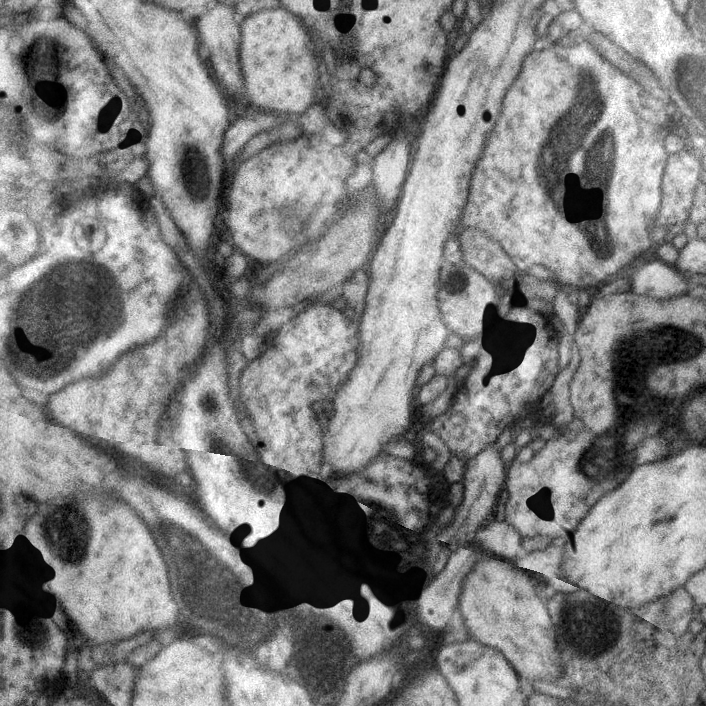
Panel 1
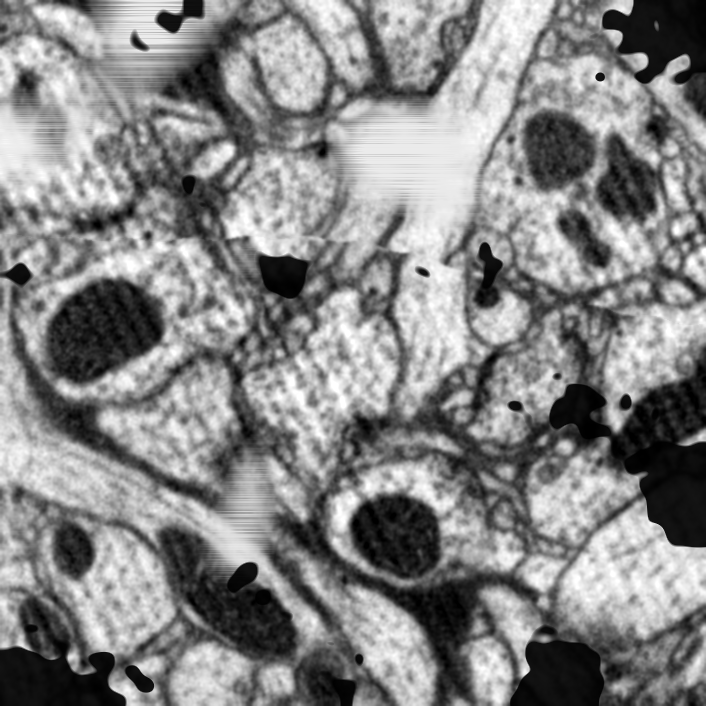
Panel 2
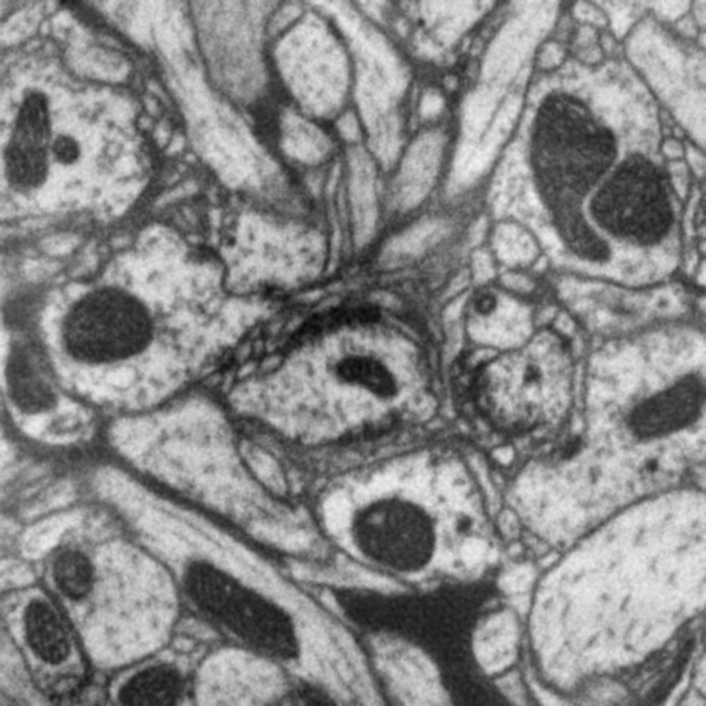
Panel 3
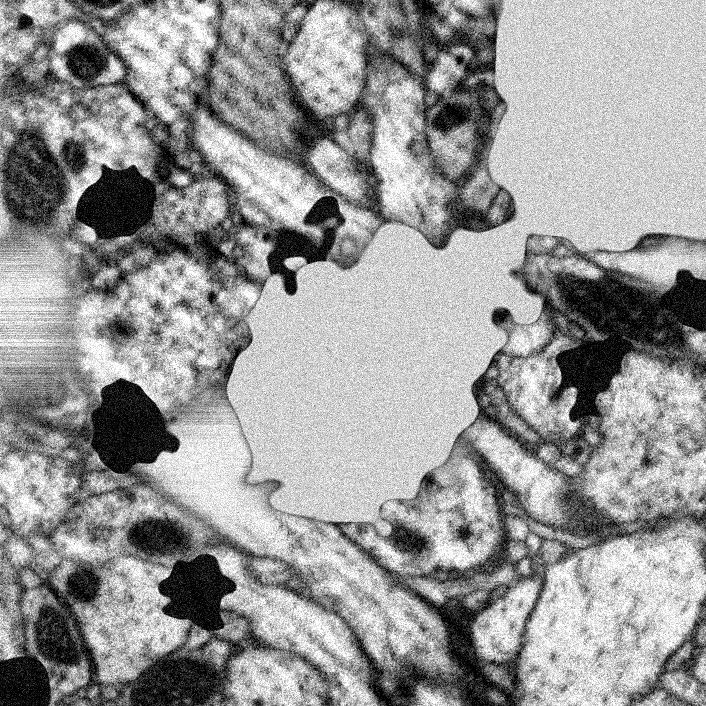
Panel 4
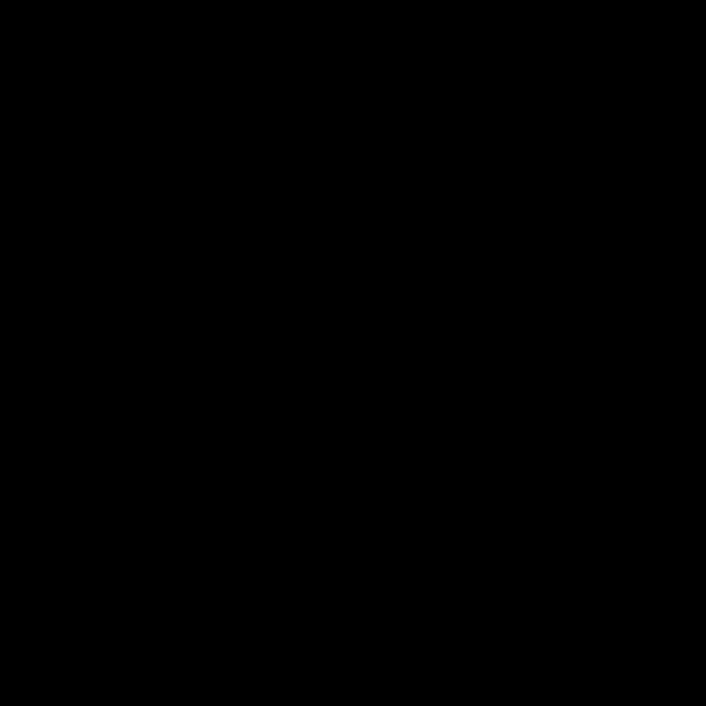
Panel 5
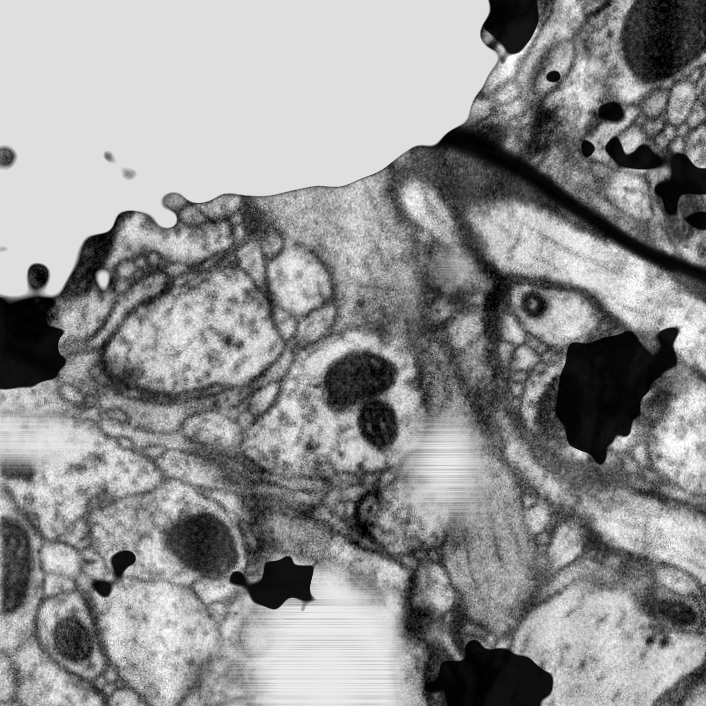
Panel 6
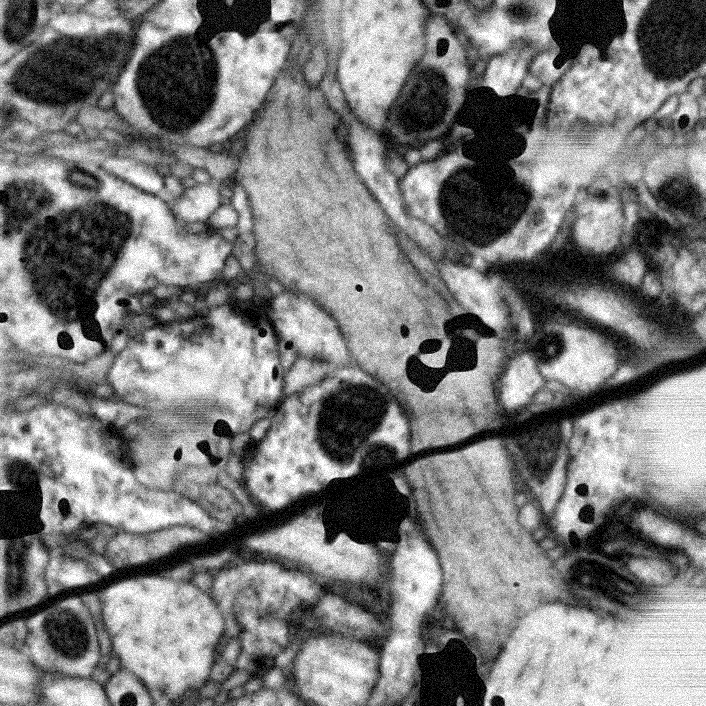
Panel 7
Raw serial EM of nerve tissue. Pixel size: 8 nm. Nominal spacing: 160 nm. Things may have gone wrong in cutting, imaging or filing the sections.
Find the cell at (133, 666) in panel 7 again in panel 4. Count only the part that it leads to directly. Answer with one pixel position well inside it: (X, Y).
(131, 614)

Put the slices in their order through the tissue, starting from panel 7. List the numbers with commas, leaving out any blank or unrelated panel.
7, 6, 4, 3, 2, 1

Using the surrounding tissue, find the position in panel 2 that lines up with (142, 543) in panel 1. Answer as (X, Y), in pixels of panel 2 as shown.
(141, 540)

